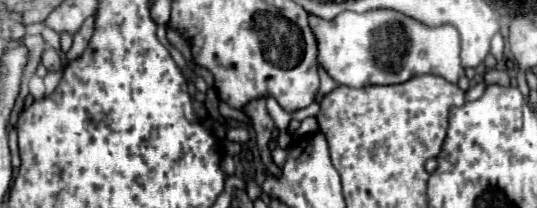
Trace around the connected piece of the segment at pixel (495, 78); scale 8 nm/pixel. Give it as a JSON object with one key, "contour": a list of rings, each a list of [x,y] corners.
{"contour":[[[488,70],[484,74],[486,84],[500,84],[500,86],[510,86],[510,76],[506,70]]]}

